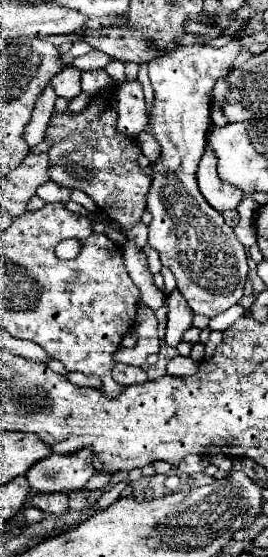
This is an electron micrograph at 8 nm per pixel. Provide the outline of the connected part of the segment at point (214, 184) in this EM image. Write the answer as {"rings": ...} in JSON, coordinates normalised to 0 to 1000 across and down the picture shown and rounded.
{"rings":[[[795,268],[765,271],[765,278],[743,289],[735,329],[743,329],[743,343],[757,346],[772,364],[795,375],[810,375],[817,382],[847,379],[847,375],[877,375],[907,357],[907,343],[892,336],[869,336],[862,329],[840,329],[817,321],[810,278]]]}

